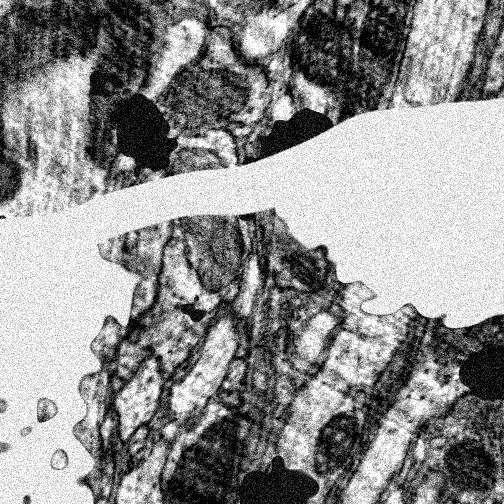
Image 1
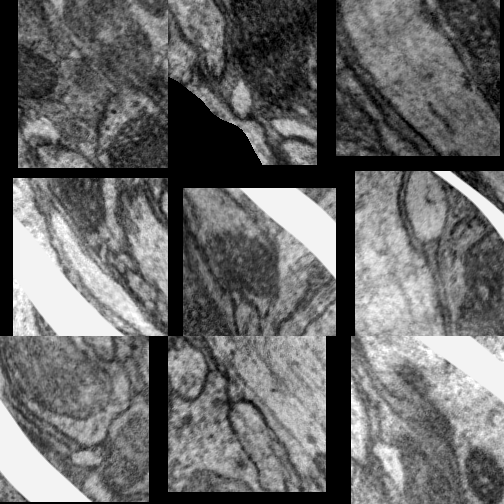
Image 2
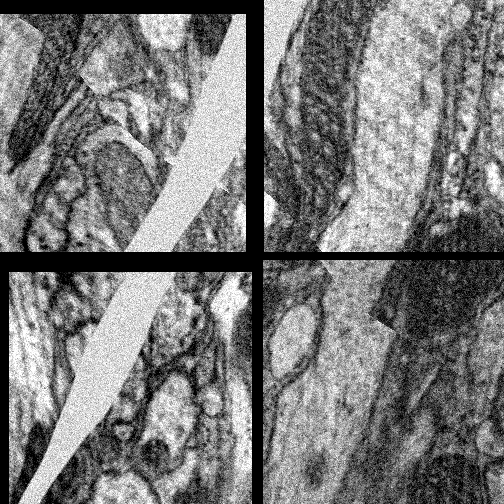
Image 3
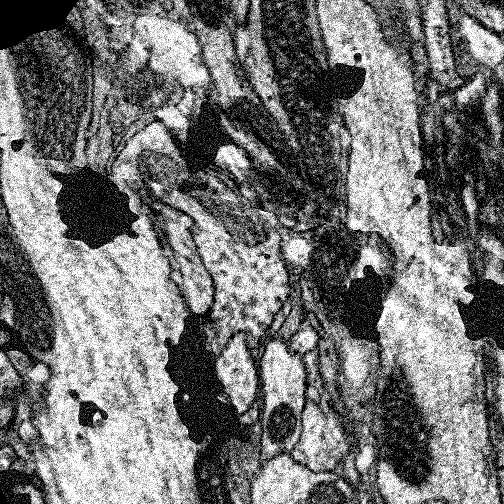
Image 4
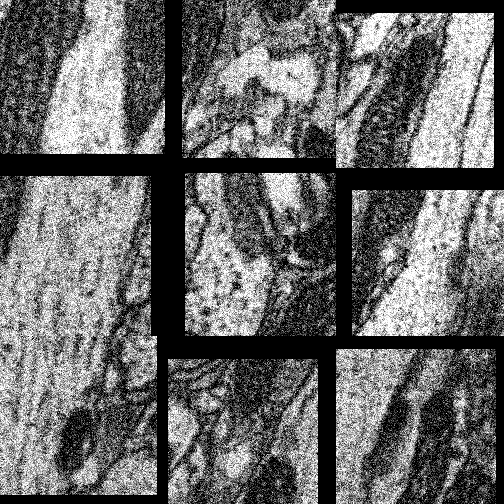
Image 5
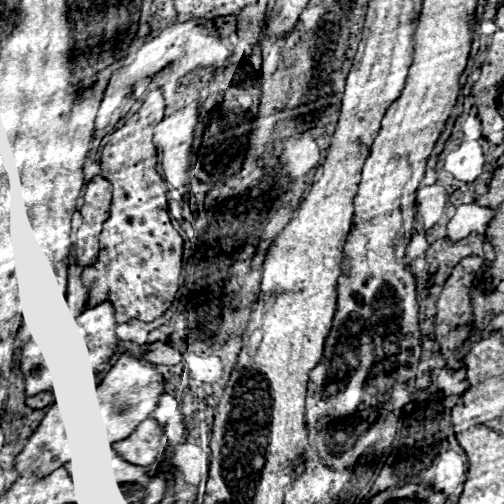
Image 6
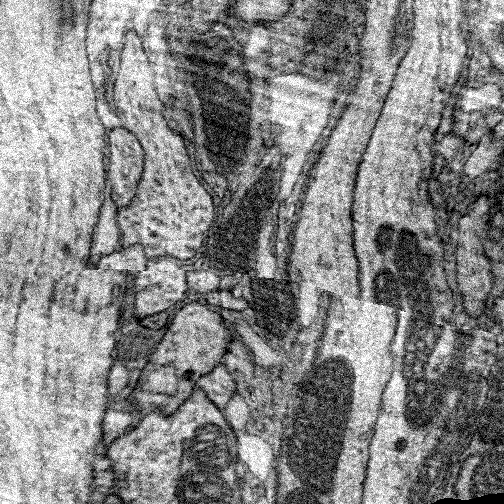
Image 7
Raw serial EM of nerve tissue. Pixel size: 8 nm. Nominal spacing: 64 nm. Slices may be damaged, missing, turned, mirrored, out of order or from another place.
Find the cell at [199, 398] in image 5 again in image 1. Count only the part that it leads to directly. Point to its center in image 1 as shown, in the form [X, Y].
[238, 371]

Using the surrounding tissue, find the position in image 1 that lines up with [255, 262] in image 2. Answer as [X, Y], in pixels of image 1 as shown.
[305, 37]

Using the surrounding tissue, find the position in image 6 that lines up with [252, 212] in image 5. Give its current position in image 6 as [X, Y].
[153, 179]

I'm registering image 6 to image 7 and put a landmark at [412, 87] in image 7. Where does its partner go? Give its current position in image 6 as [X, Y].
[395, 136]

